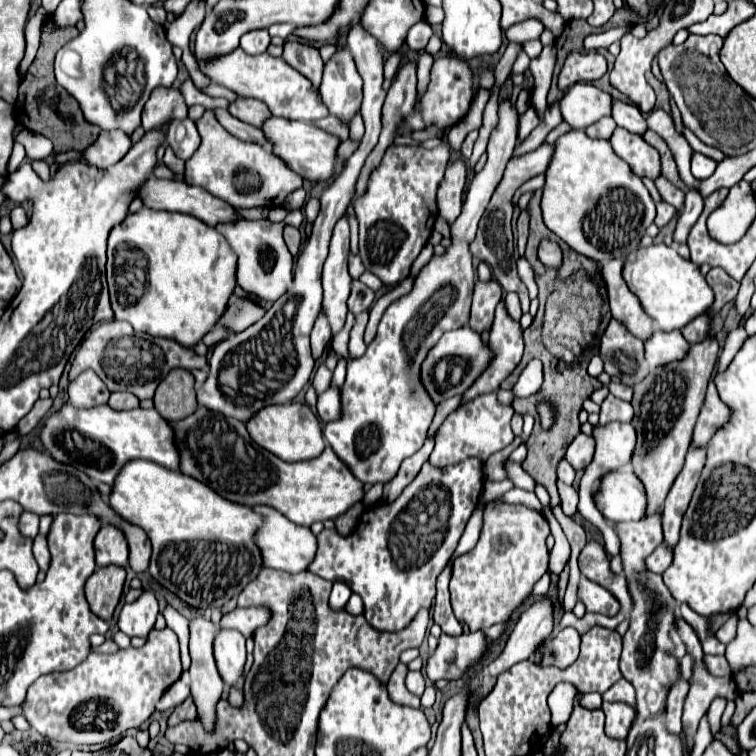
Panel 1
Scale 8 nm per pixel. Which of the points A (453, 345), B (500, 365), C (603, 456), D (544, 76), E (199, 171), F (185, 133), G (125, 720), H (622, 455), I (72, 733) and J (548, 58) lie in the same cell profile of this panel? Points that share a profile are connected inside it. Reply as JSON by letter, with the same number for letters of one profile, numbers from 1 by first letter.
{"A":1,"B":2,"C":3,"D":4,"E":5,"F":6,"G":7,"H":3,"I":7,"J":4}

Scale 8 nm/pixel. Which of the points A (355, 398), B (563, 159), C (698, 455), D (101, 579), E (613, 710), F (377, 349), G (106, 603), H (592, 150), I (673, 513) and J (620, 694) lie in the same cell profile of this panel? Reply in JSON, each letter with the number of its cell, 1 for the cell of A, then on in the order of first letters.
{"A":1,"B":2,"C":3,"D":4,"E":5,"F":1,"G":4,"H":2,"I":3,"J":6}

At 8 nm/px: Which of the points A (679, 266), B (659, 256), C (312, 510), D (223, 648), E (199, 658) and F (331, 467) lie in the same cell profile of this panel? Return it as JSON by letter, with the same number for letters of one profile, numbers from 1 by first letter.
{"A":1,"B":1,"C":2,"D":3,"E":4,"F":2}

